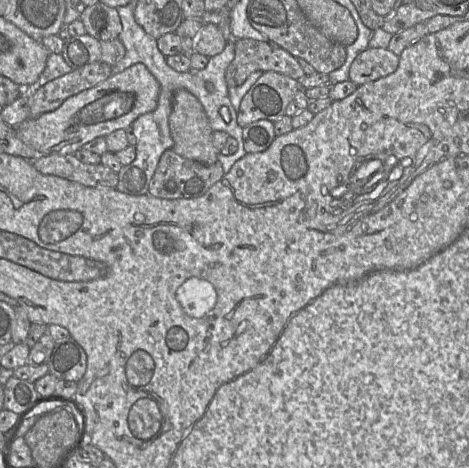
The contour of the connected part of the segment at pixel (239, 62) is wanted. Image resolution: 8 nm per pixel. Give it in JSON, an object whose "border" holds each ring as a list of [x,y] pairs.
{"border":[[[244,38],[234,42],[235,55],[225,72],[228,88],[240,86],[255,72],[278,72],[299,80],[305,75],[296,57],[283,48]]]}

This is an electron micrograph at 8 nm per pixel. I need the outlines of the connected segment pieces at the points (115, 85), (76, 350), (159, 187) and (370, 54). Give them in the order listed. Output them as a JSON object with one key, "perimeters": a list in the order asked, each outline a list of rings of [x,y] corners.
{"perimeters":[[[[136,63],[120,73],[111,74],[100,84],[67,98],[54,111],[36,119],[27,119],[15,128],[17,136],[39,155],[74,154],[87,142],[106,137],[118,129],[131,128],[134,120],[153,111],[158,103],[160,85],[142,63]]],[[[75,339],[57,340],[47,365],[57,379],[79,382],[87,369],[87,355]]],[[[168,149],[159,159],[148,192],[164,199],[195,198],[203,195],[224,175],[225,172],[218,161],[204,165]]],[[[368,47],[353,60],[349,80],[360,86],[393,73],[398,65],[399,56],[388,48]]]]}

